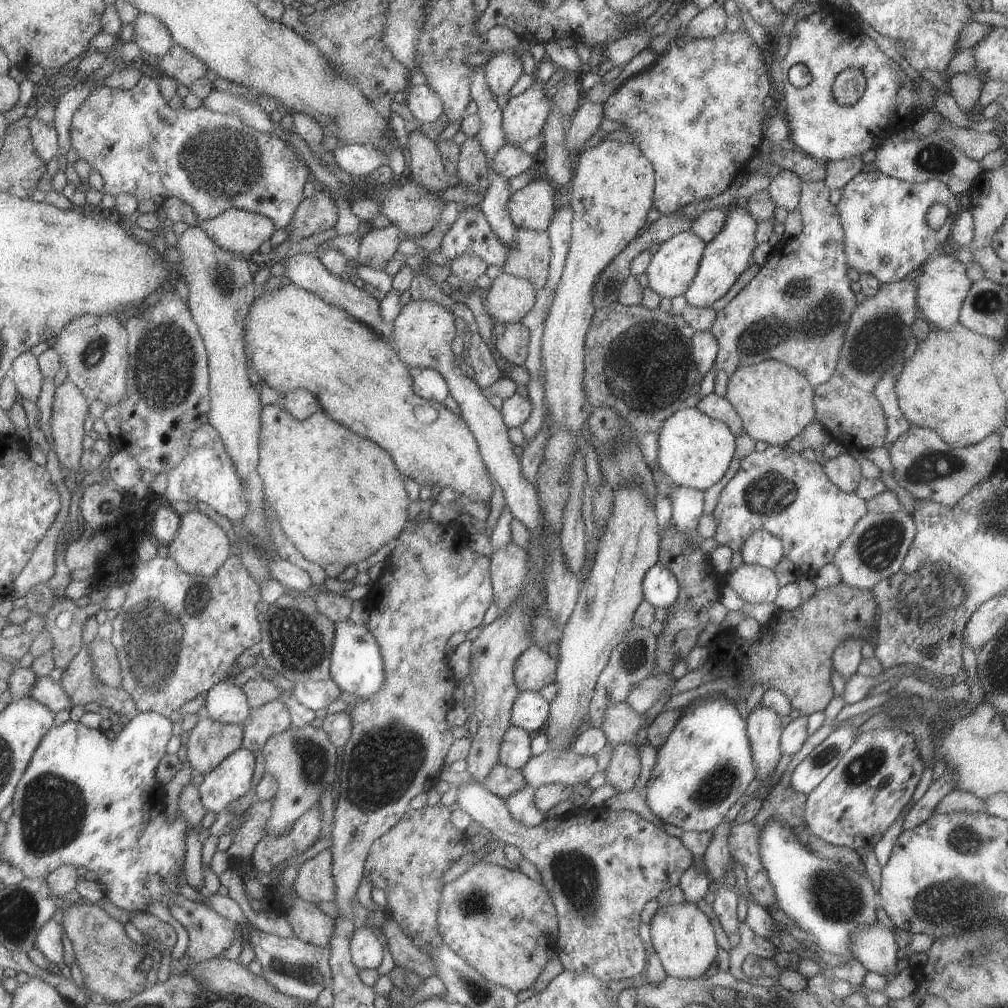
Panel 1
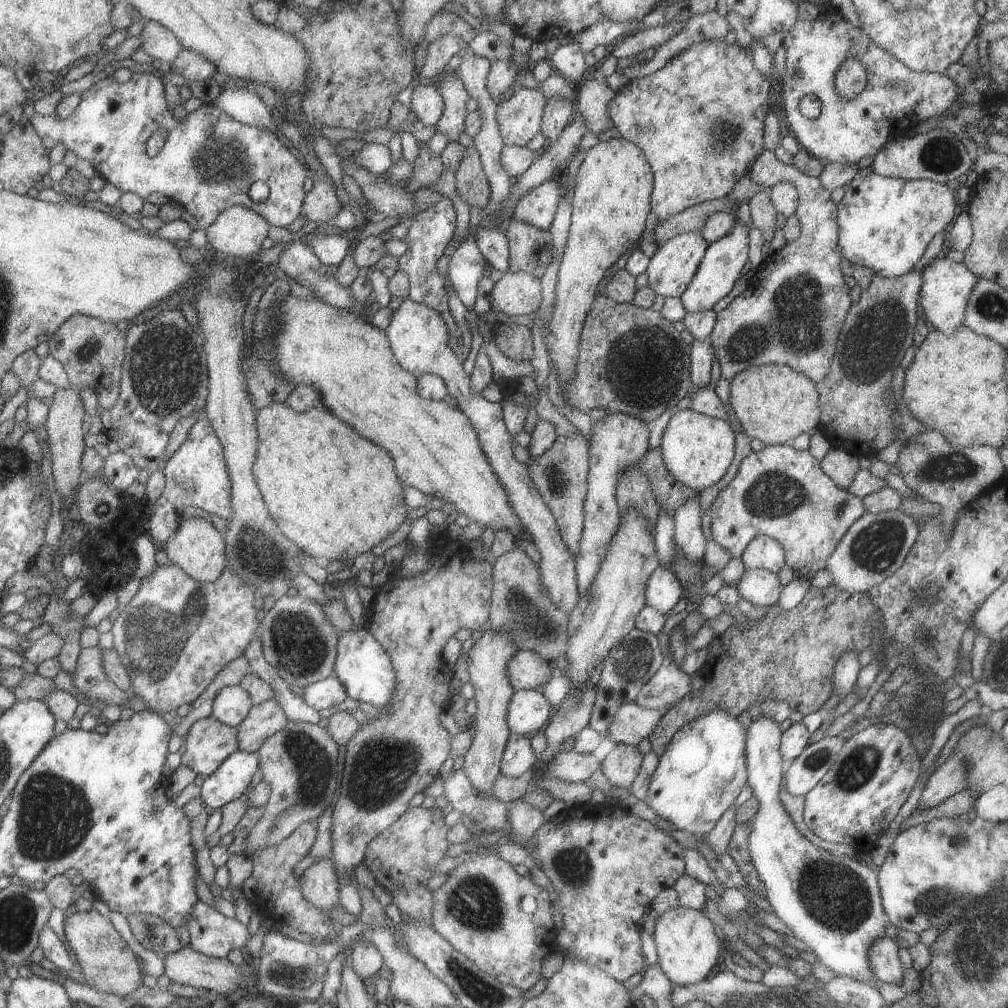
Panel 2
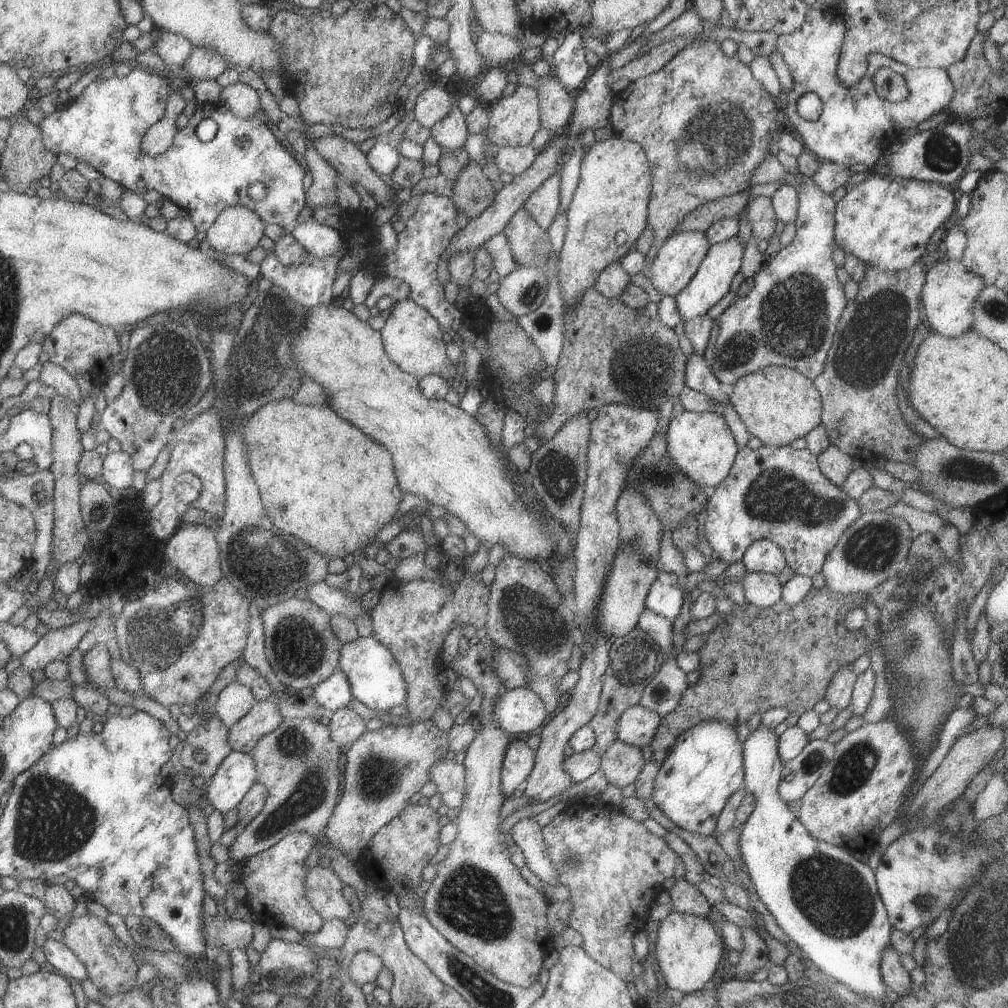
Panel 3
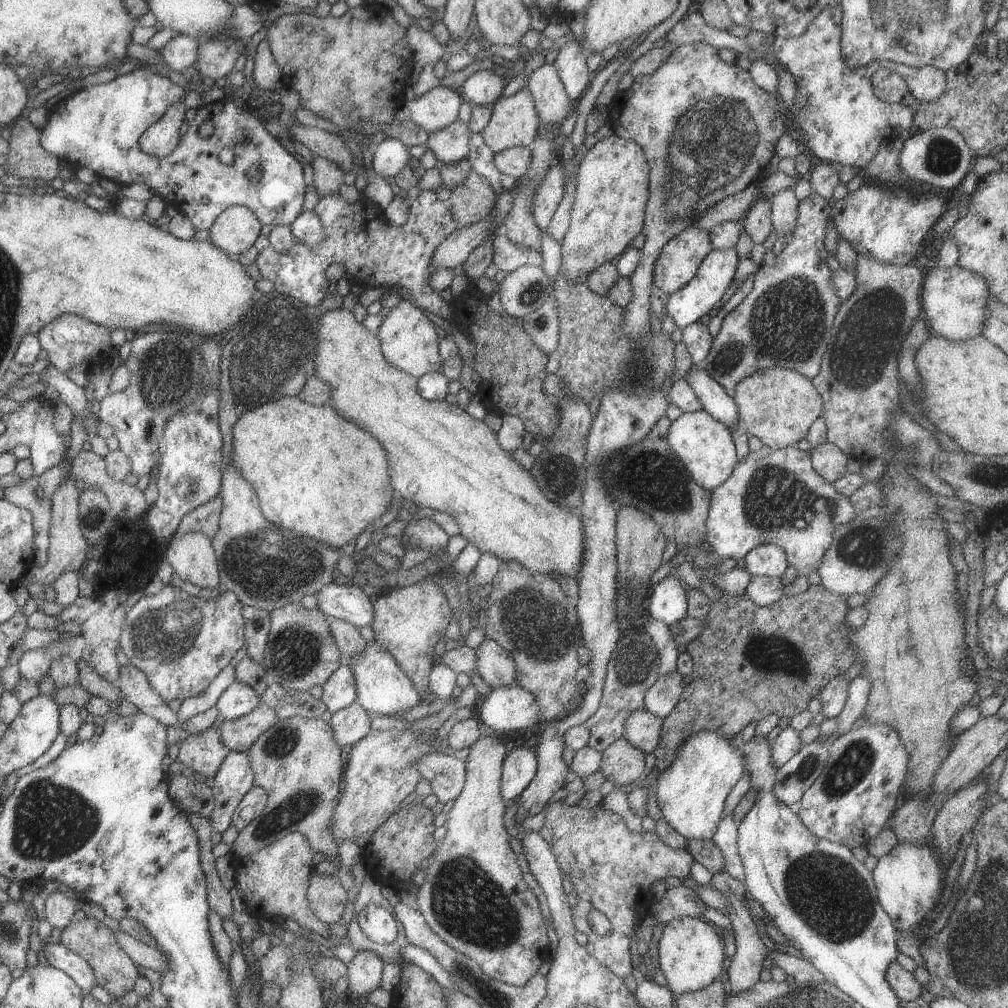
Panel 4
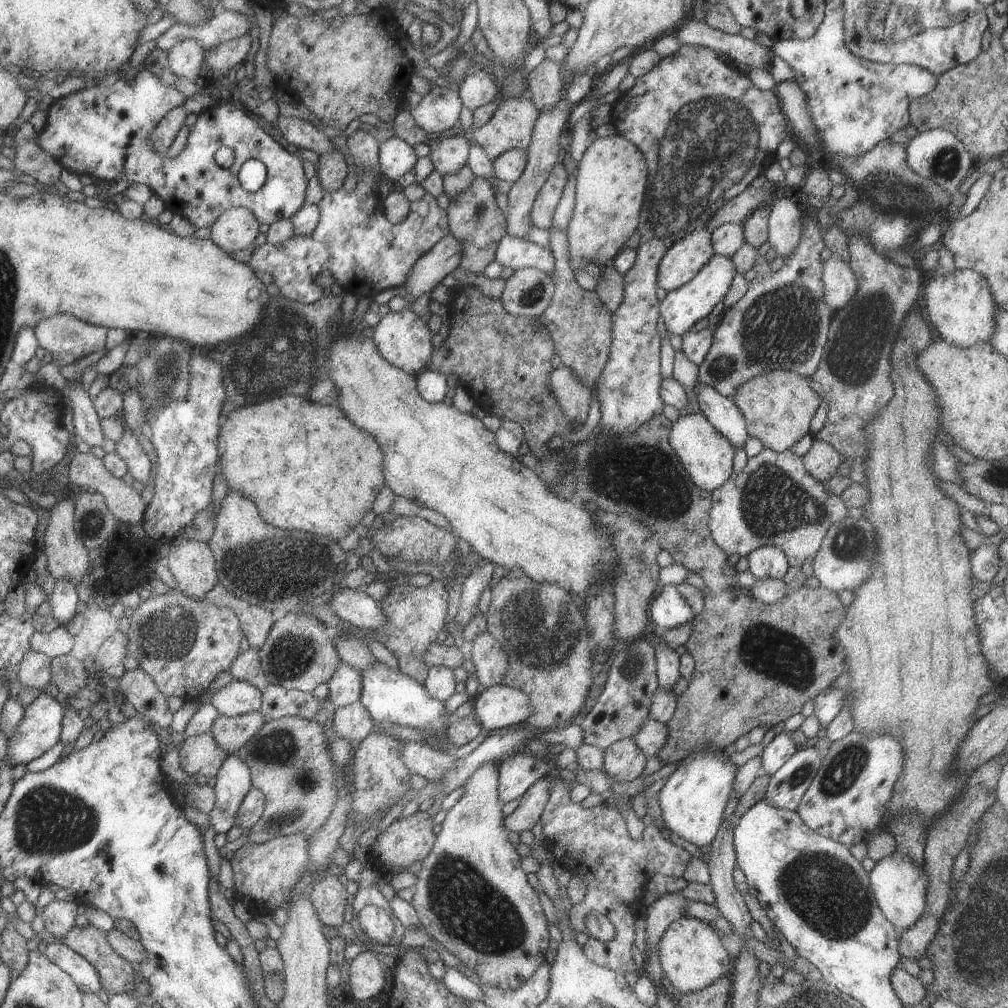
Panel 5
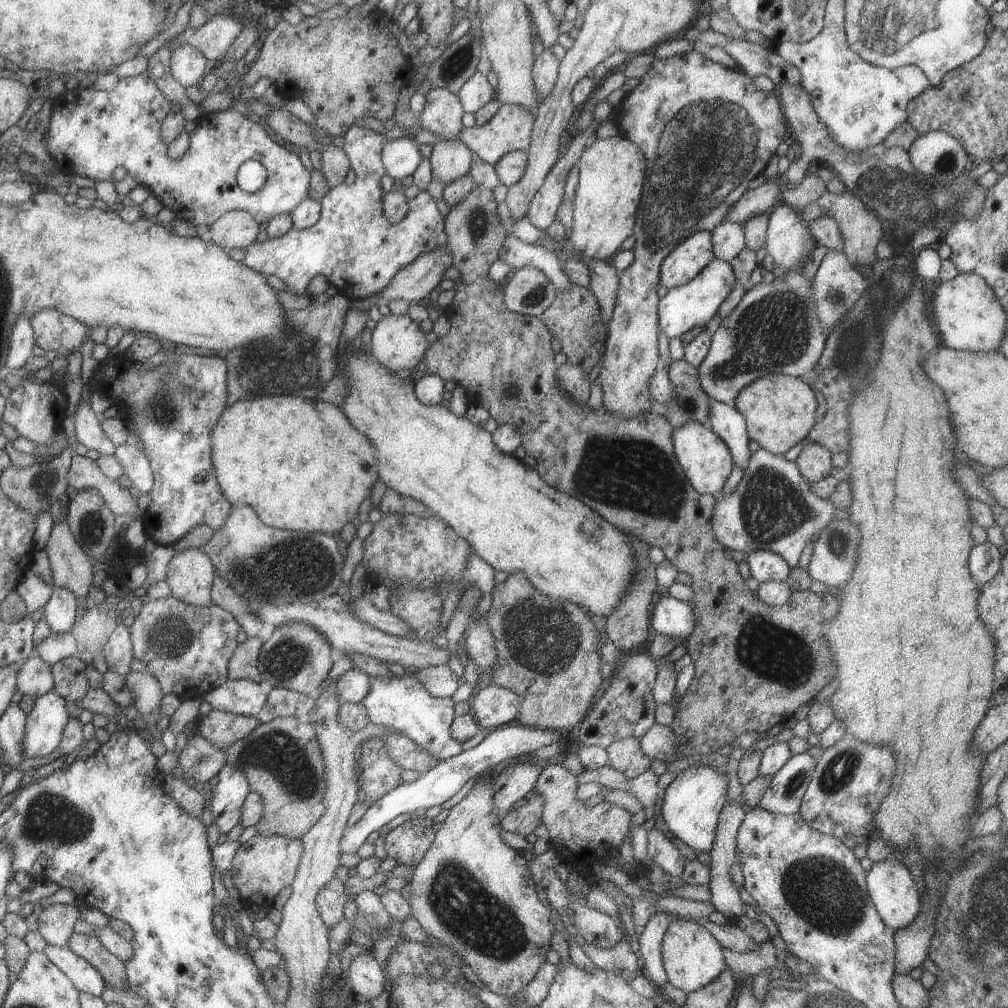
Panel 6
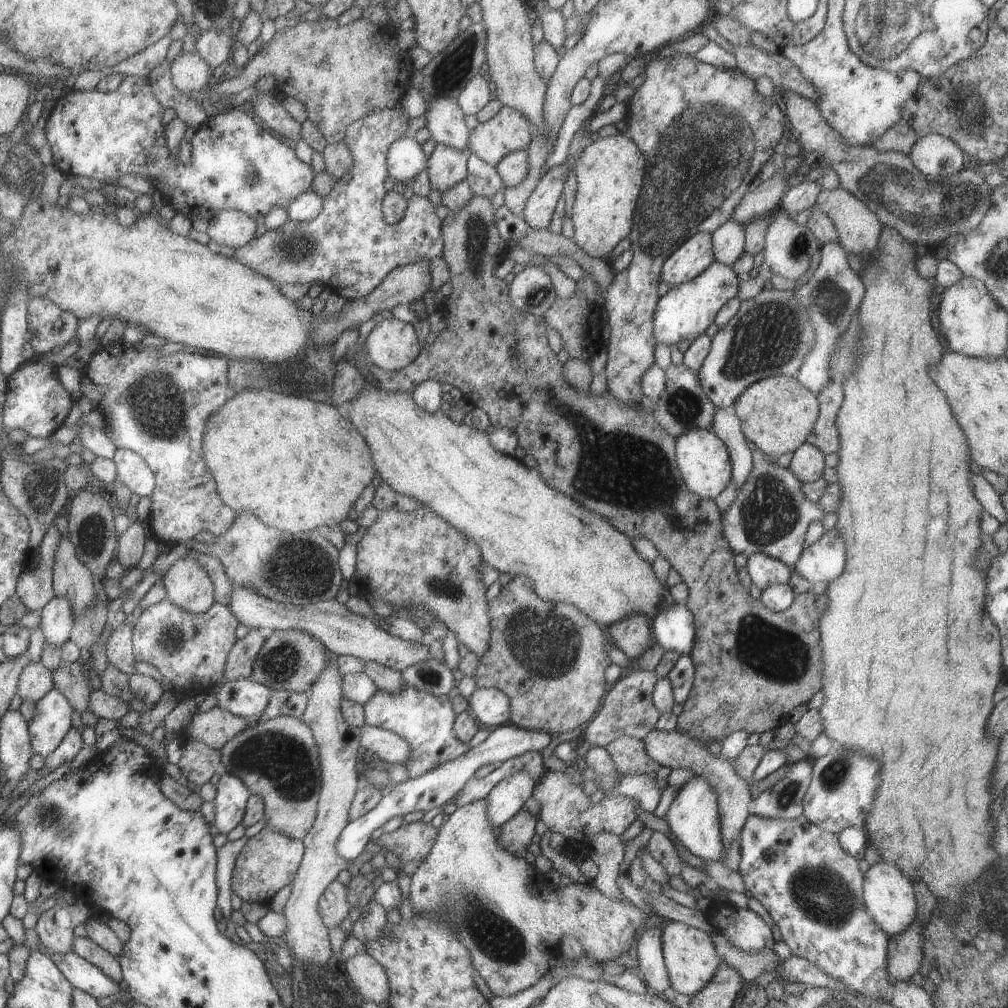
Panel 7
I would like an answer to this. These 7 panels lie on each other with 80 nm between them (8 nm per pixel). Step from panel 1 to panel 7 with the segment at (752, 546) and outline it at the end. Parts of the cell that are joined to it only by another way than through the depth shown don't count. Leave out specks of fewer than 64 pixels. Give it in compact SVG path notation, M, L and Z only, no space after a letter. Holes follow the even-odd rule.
M763 553L750 554L746 559L746 571L760 590L774 584L787 584L790 579L791 568L779 559Z

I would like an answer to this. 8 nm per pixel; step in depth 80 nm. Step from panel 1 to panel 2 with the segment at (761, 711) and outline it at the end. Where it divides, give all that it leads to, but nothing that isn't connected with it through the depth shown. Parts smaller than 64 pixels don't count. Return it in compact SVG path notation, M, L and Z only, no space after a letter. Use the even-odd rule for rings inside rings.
M763 713L757 715L746 729L746 784L758 800L758 809L751 820L748 851L751 862L764 886L764 896L773 914L795 935L800 947L815 955L816 961L826 966L833 975L852 978L875 986L866 950L877 938L885 935L886 914L881 904L876 872L856 856L833 855L809 843L795 828L793 821L779 801L779 784L785 771L785 761L780 753L781 730L779 723Z

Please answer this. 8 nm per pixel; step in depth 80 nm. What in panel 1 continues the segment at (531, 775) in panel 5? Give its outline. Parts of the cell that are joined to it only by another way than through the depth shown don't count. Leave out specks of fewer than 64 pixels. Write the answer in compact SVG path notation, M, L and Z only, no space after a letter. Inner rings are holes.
M510 722L499 743L498 762L507 768L521 770L531 756L529 751L531 737L532 734Z

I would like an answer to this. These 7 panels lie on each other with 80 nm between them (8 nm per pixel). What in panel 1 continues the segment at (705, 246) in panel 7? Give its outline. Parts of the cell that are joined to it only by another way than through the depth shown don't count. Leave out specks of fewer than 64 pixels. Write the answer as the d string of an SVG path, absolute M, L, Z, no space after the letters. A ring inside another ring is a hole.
M681 231L664 240L659 249L650 256L649 264L645 269L647 286L660 297L669 299L673 296L684 296L698 269L700 258L706 243L691 231Z

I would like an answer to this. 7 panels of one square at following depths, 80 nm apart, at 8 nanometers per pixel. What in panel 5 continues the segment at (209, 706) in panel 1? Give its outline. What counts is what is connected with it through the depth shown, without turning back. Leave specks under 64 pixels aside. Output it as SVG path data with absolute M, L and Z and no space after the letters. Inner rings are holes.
M233 679L210 696L210 704L219 715L239 716L259 711L261 692L248 682Z

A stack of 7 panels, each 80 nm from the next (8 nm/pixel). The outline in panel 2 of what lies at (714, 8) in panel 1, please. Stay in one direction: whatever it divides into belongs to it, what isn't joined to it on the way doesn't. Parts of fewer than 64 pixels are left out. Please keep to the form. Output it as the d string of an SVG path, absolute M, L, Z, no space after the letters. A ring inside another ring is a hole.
M715 9L691 15L686 20L684 28L679 29L670 39L660 44L649 61L639 65L631 64L625 67L621 74L633 80L647 76L665 66L672 56L689 48L690 44L723 39L728 30L730 30L729 23Z

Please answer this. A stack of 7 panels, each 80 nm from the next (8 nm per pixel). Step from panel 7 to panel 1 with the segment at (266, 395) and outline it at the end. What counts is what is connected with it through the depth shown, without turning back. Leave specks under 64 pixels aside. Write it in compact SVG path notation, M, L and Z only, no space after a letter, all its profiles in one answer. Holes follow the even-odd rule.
M279 404L265 405L260 409L260 433L258 440L258 465L256 471L262 480L262 491L264 492L264 500L268 502L268 506L274 512L275 518L281 530L288 540L291 540L299 554L305 559L313 562L319 568L325 567L327 564L338 564L343 566L347 571L352 570L357 562L364 560L371 554L375 553L385 543L392 543L401 532L403 525L407 522L407 505L410 503L407 493L404 489L404 479L401 478L395 464L391 462L391 456L379 448L377 444L373 444L367 438L361 438L353 432L349 432L347 428L335 424L329 416L325 416L323 412L315 412L305 417L302 421L293 418L288 412L285 412Z

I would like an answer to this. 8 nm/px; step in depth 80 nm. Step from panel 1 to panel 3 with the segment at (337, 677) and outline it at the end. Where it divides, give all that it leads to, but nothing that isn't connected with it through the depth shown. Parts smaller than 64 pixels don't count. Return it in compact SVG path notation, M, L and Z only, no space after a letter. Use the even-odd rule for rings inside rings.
M373 635L355 637L343 643L338 658L339 670L346 676L352 697L373 711L388 710L406 701L404 680L391 651L388 651Z

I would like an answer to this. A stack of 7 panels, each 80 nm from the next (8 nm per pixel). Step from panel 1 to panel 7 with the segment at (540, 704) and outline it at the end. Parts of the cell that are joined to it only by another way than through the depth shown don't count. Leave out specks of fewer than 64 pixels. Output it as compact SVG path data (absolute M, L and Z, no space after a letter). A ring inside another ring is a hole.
M476 687L467 702L467 710L482 728L498 727L510 720L508 696L497 688Z

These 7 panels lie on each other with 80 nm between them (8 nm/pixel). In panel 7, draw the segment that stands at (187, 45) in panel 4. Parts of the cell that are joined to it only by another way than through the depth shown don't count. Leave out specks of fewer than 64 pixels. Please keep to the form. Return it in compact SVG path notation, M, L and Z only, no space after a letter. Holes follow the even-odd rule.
M196 50L179 53L169 64L173 86L192 96L206 88L207 79L214 73Z

